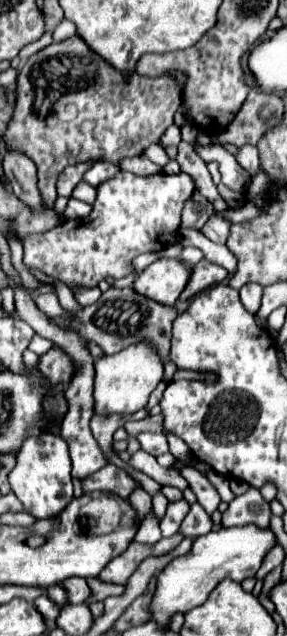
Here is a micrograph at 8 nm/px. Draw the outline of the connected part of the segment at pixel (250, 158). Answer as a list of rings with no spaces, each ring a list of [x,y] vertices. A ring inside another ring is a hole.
[[[240,146],[238,148],[238,154],[236,154],[236,160],[242,168],[246,168],[248,172],[256,174],[260,168],[260,160],[258,160],[258,150],[256,146]]]

